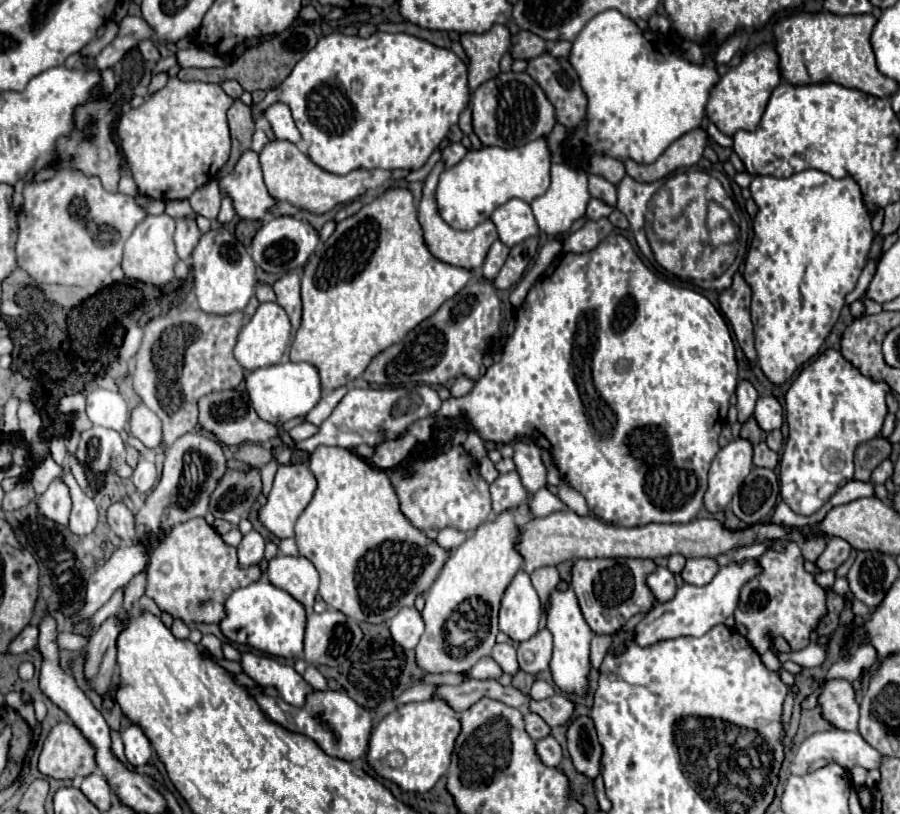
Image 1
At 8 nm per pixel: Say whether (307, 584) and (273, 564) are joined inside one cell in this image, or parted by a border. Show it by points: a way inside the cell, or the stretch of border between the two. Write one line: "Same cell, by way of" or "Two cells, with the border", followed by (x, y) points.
Same cell, by way of (292, 565)

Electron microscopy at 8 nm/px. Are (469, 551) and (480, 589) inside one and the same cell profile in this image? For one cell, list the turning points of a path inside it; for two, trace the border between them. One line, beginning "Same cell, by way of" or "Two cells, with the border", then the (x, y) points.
Same cell, by way of (476, 587)

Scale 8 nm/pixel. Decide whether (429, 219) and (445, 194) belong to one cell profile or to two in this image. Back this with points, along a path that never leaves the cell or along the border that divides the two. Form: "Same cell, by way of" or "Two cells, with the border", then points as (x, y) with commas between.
Two cells, with the border (445, 167), (435, 190), (434, 199), (437, 212), (448, 225), (452, 226), (452, 229), (460, 231), (469, 231), (470, 229)

